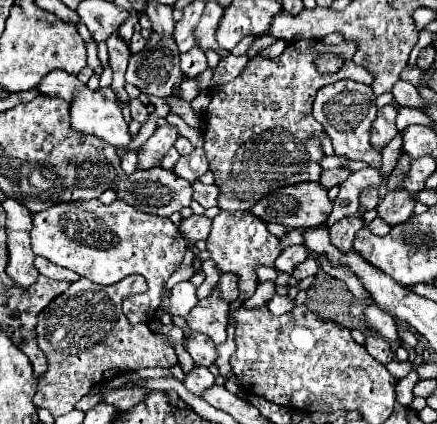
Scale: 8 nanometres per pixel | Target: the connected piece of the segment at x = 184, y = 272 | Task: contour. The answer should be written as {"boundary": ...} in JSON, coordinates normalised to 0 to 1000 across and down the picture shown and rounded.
{"boundary":[[[430,585],[416,632],[412,632],[407,642],[398,642],[398,646],[389,651],[389,660],[380,665],[380,670],[384,670],[384,679],[394,679],[403,665],[412,665],[412,660],[426,660],[426,656],[435,656],[435,651],[444,646],[444,632],[439,632],[439,604],[444,604],[444,594]]]}

